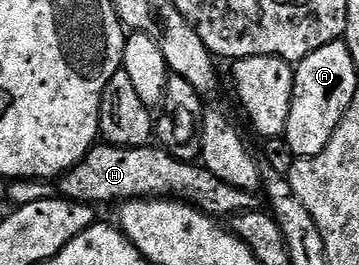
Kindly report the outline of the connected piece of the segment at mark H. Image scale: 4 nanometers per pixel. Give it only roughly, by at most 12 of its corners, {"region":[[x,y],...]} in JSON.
{"region":[[95,143],[57,184],[91,206],[174,197],[205,216],[259,207],[161,146]]}

